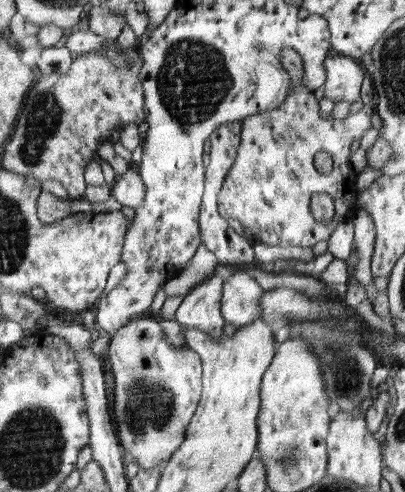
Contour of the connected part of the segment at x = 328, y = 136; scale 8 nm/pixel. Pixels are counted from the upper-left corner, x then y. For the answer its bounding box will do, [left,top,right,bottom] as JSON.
[219,48,375,246]

